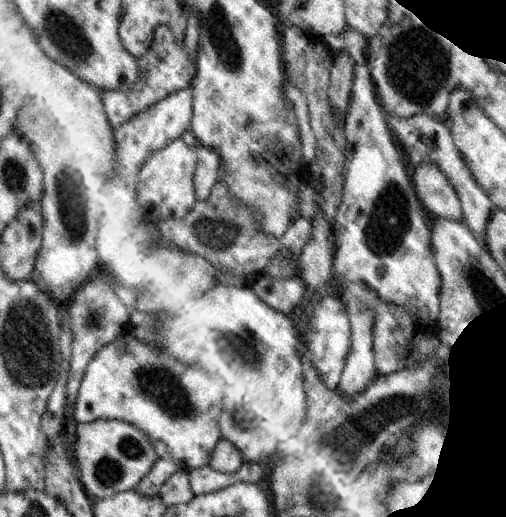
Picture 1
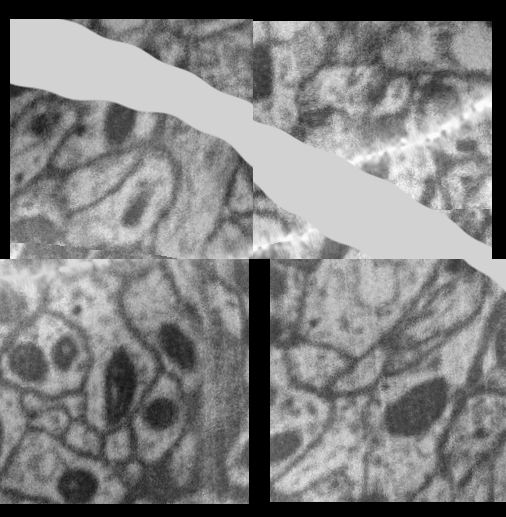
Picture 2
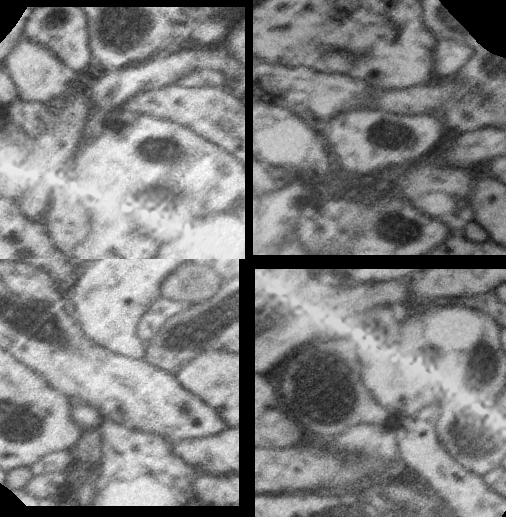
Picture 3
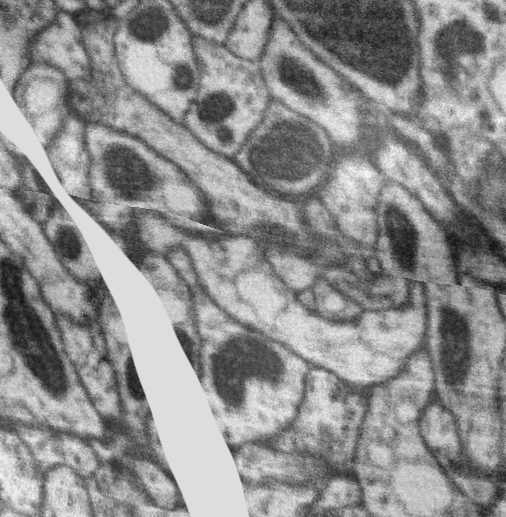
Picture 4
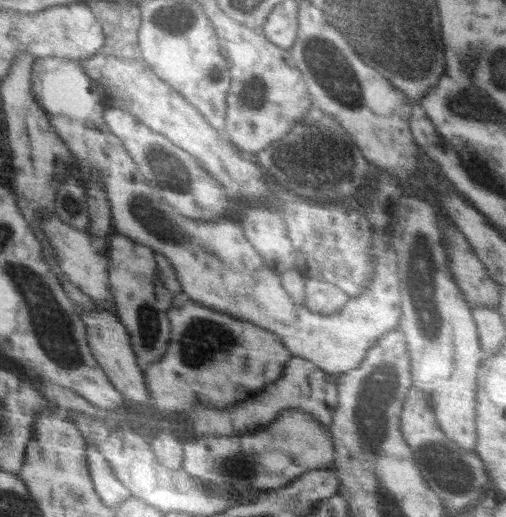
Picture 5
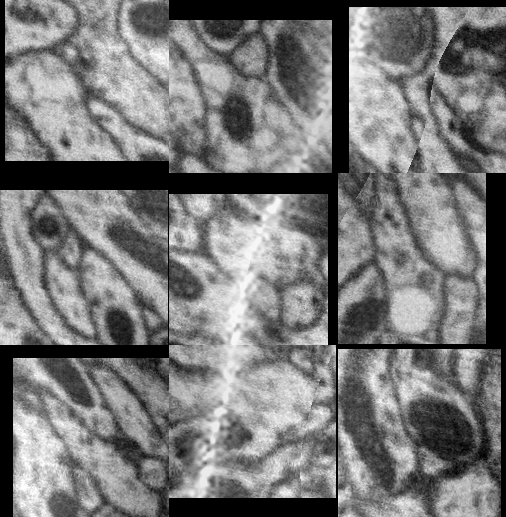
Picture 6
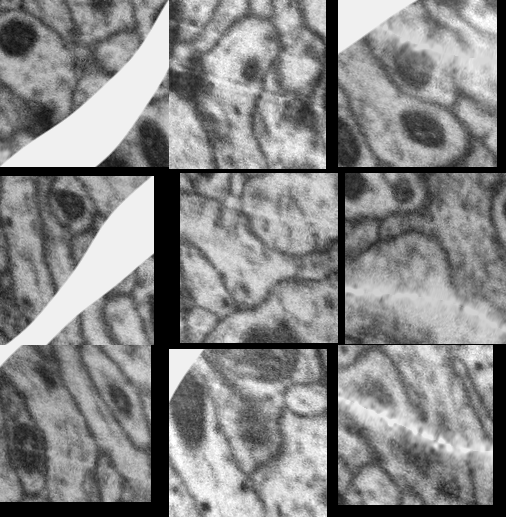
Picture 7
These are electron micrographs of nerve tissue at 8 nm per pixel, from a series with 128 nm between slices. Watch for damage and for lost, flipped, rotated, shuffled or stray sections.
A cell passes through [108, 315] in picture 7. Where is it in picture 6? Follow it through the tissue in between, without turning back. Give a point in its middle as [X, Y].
[63, 285]

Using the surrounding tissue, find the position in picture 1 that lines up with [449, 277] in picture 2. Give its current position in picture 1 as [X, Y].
[317, 98]

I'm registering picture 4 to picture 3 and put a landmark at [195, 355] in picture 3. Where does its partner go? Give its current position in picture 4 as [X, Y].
[346, 241]

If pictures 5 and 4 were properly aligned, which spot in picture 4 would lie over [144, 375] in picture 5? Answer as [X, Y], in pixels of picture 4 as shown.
[134, 415]

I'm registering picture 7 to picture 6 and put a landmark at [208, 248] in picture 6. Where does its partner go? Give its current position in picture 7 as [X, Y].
[463, 97]

